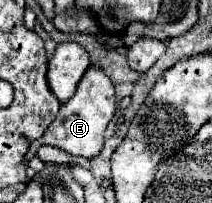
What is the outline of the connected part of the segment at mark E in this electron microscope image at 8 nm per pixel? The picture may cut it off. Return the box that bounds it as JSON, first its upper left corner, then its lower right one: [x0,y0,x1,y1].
[23,65,116,167]

